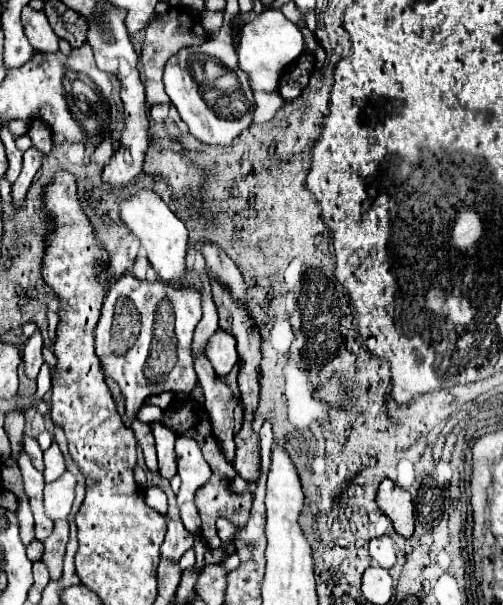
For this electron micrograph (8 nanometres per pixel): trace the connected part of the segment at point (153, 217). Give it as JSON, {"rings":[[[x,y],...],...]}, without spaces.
{"rings":[[[142,190],[134,196],[130,196],[126,202],[120,206],[120,218],[124,224],[132,230],[132,234],[140,240],[142,248],[148,254],[148,260],[152,268],[158,272],[160,280],[180,286],[184,284],[184,276],[188,272],[186,266],[186,254],[188,254],[188,232],[182,220],[178,220],[170,208],[160,200],[160,196],[152,190]]]}

